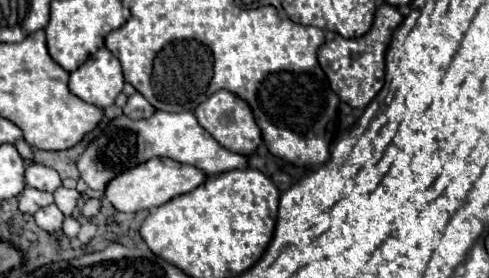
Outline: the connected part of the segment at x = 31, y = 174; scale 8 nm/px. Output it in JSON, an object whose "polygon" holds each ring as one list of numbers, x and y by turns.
{"polygon":[[30,163,26,167,26,183,32,189,50,191,50,193,54,193,62,185,60,175,54,169,50,169,46,165,40,165,40,163]]}

